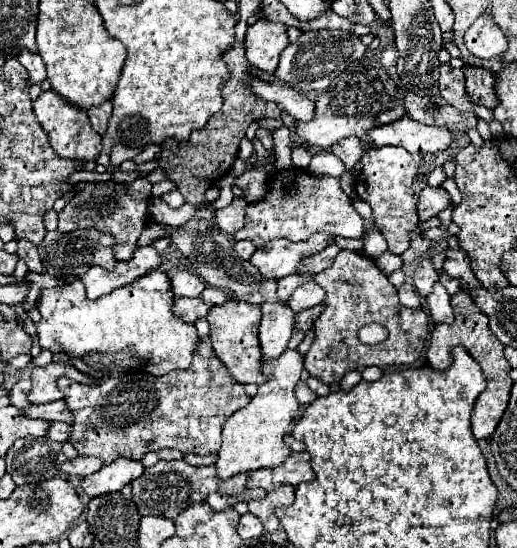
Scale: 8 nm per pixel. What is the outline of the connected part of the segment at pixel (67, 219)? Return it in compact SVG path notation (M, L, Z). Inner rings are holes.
M138 178L130 184L120 182L94 182L86 184L86 188L74 194L66 208L58 214L58 232L74 232L78 228L96 228L116 238L114 254L120 262L128 262L136 250L136 242L146 226L148 218L148 202L150 202L152 184L146 178Z

